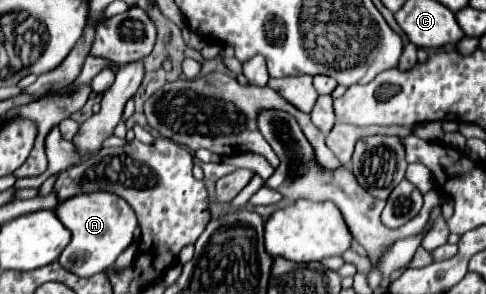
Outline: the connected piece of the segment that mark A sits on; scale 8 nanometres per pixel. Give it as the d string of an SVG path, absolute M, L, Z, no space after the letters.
M80 193L64 199L54 209L60 223L72 233L70 243L60 253L58 263L78 277L92 277L112 267L116 257L132 243L134 229L138 225L134 209L116 193Z

